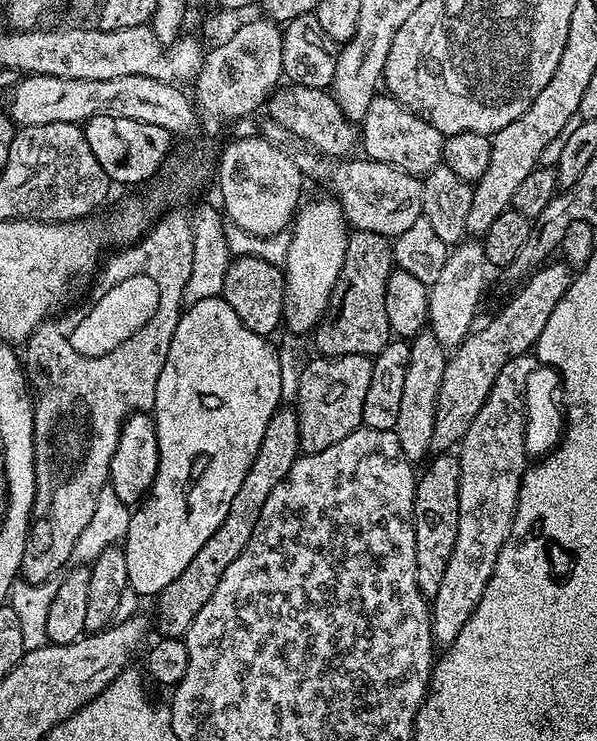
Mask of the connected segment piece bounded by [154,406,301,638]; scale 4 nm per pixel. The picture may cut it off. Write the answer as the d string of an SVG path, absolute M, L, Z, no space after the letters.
M281 406L270 418L270 426L266 426L266 434L262 434L262 446L258 446L258 454L254 458L250 470L246 470L246 478L242 482L242 487L238 489L238 494L234 494L234 502L230 502L230 510L226 514L222 526L218 526L218 530L214 530L214 534L208 539L206 546L202 546L202 550L198 550L198 554L194 554L190 566L186 566L186 570L182 570L182 574L178 574L178 578L174 578L174 582L170 582L170 586L163 588L160 595L155 597L156 612L160 615L159 635L161 637L180 638L187 633L198 610L202 610L202 606L206 606L206 602L210 602L210 594L214 594L214 590L218 590L218 582L222 582L222 574L226 574L226 566L230 566L230 562L234 562L234 558L238 558L238 554L242 554L242 550L246 550L246 542L250 542L250 534L254 534L254 526L258 526L258 514L262 514L262 506L266 506L266 498L270 498L270 490L274 490L274 486L278 486L278 482L282 482L282 478L286 478L290 466L294 466L299 455L301 455L300 435L298 434L296 409L292 406L288 406L288 408Z

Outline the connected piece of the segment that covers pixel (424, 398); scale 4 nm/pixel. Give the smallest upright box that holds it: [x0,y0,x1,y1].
[393,330,447,464]

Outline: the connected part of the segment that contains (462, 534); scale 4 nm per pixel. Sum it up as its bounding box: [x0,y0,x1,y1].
[430,355,538,646]

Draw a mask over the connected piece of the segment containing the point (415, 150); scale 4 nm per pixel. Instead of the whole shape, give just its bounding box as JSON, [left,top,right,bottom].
[362,94,445,177]

